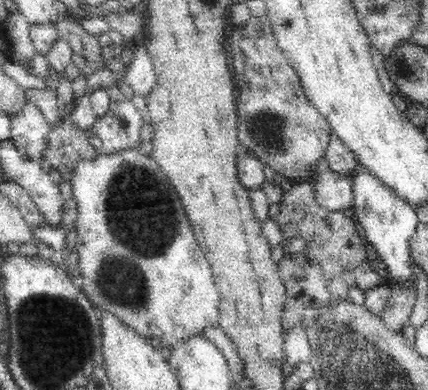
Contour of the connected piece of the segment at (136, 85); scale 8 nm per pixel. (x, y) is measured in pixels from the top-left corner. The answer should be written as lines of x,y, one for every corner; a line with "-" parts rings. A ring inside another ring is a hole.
137,46
133,51
134,58
126,69
124,77
128,79
128,84
132,86
136,96
150,96
150,92
156,88
158,77
154,71
154,64
146,48

